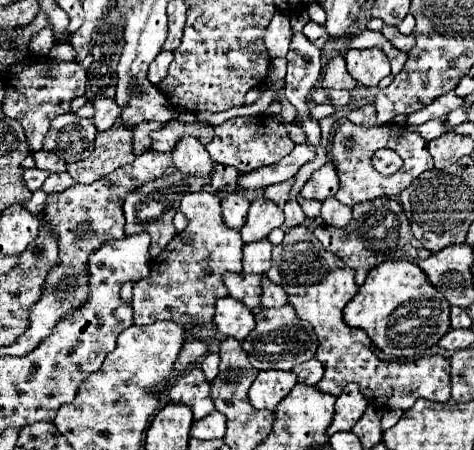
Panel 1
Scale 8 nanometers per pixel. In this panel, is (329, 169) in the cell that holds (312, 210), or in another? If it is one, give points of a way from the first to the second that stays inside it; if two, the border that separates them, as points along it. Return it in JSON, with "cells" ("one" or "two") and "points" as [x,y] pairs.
{"cells":"two","points":[[301,194],[302,196],[304,196],[304,198],[319,200],[320,202],[322,202]]}

